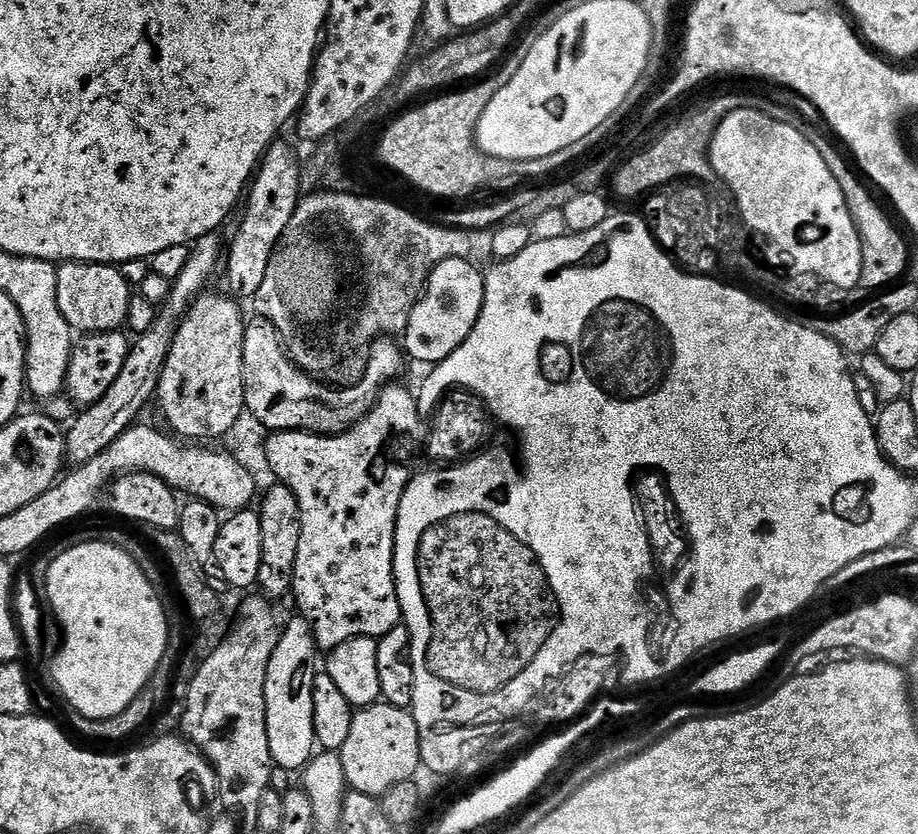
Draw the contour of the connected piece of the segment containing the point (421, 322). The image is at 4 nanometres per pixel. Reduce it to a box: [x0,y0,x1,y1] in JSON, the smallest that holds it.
[402,259,484,364]

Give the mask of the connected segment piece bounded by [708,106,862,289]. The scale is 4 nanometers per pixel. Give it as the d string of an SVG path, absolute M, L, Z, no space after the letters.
M749 106L746 110L731 112L724 121L718 126L718 130L712 139L712 145L708 148L708 153L716 156L716 168L728 176L728 184L736 188L736 196L740 196L740 204L744 204L744 216L748 216L748 224L752 228L760 228L764 236L768 236L768 241L772 243L772 256L776 260L784 260L788 264L796 264L796 268L805 268L808 272L820 272L820 276L828 276L828 280L836 280L836 284L852 284L855 288L860 288L860 275L862 274L862 246L860 245L860 235L856 229L856 221L850 214L846 198L842 194L842 186L830 174L830 166L822 158L820 151L807 140L803 131L792 124L787 124L784 118L767 116L759 107Z

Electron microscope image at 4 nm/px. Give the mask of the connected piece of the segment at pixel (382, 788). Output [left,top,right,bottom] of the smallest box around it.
[338,702,420,798]

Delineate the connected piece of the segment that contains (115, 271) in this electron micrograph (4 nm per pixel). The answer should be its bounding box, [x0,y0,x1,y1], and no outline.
[57,262,134,333]

